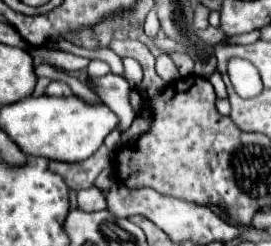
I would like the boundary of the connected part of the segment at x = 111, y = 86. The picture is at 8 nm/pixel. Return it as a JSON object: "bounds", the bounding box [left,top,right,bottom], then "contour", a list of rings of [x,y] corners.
{"bounds":[88,73,136,131],"contour":[[[106,73],[100,79],[92,79],[88,77],[88,85],[92,89],[92,93],[96,93],[100,97],[102,103],[106,103],[120,119],[120,131],[124,131],[126,127],[132,125],[136,111],[130,105],[130,85],[114,73]]]}

